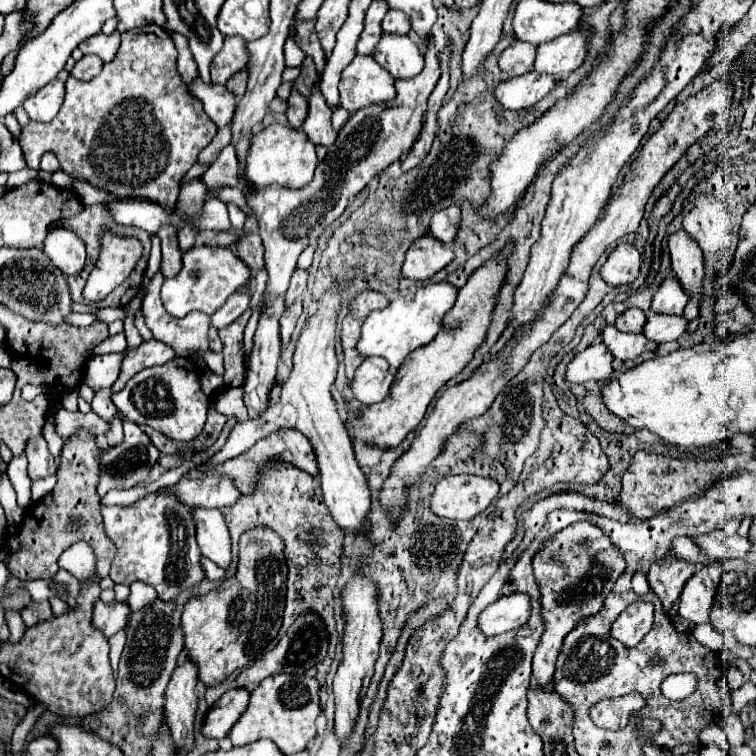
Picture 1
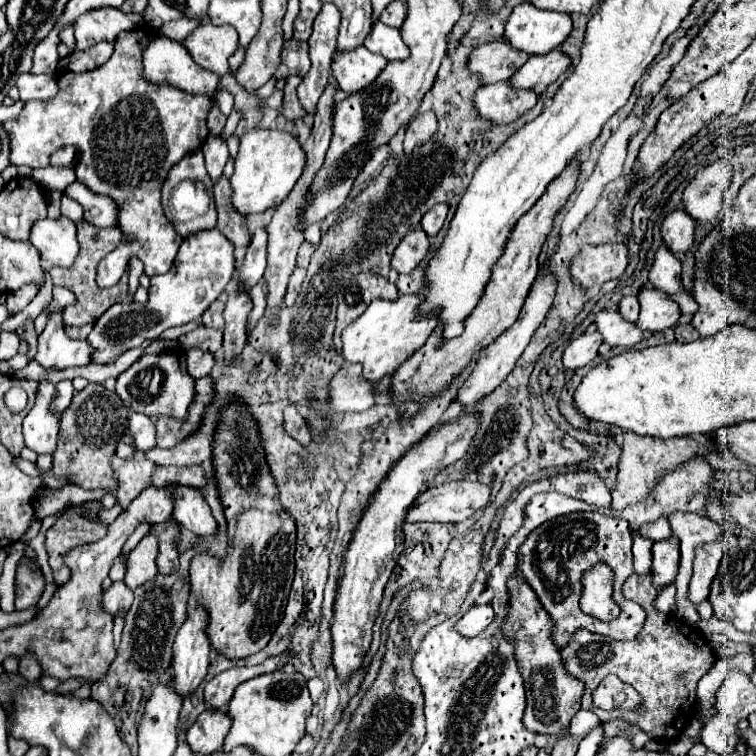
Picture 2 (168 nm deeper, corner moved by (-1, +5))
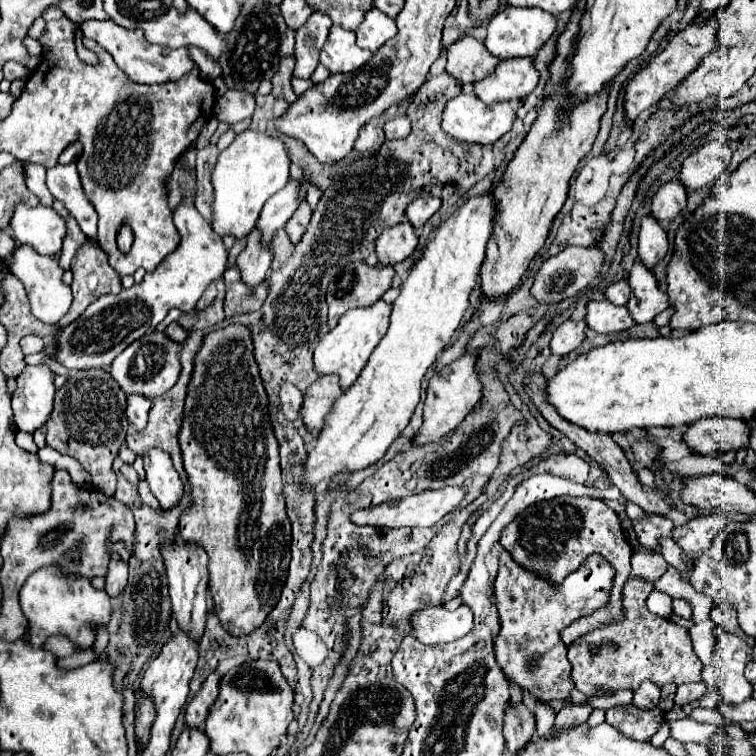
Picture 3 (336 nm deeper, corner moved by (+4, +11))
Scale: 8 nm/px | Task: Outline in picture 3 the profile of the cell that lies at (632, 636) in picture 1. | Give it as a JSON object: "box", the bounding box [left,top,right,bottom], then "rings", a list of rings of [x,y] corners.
{"box":[499,496,633,644],"rings":[[[559,496],[559,498],[531,504],[523,512],[519,512],[511,524],[507,524],[503,528],[499,542],[513,556],[513,560],[517,564],[537,572],[539,576],[543,576],[547,580],[553,580],[553,582],[559,582],[567,574],[575,572],[589,554],[601,554],[614,567],[615,578],[613,578],[611,602],[607,602],[605,606],[601,606],[599,610],[589,616],[579,618],[573,624],[569,624],[561,632],[561,640],[565,644],[571,644],[575,638],[591,632],[593,628],[621,620],[621,616],[623,616],[621,592],[623,592],[623,584],[629,576],[629,570],[631,570],[629,560],[631,560],[633,550],[625,540],[625,534],[623,534],[617,514],[603,500],[587,498],[587,496],[581,496],[581,498]]]}

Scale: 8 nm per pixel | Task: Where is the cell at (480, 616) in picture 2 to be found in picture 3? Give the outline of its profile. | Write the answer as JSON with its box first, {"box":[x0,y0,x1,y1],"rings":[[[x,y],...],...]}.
{"box":[411,606,473,646],"rings":[[[441,606],[425,608],[423,612],[411,614],[411,634],[427,646],[453,642],[463,638],[473,628],[473,612],[467,606],[459,606],[449,612]]]}

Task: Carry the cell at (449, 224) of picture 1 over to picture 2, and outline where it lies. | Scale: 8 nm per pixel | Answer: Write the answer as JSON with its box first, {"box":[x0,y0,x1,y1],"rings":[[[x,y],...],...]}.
{"box":[422,204,448,236],"rings":[[[440,204],[440,206],[434,206],[432,210],[428,210],[428,214],[424,214],[424,218],[422,218],[424,232],[428,236],[436,236],[444,226],[446,214],[448,214],[448,206],[446,204]]]}

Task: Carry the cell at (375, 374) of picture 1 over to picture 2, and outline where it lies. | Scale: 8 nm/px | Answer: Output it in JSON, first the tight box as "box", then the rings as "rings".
{"box":[330,364,376,412],"rings":[[[360,364],[344,366],[330,382],[330,406],[334,412],[362,412],[376,400],[372,382],[362,376]]]}

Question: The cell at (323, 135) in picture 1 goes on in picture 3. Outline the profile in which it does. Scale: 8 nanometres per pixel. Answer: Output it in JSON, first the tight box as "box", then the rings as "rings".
{"box":[295,12,331,78],"rings":[[[313,12],[307,22],[295,32],[295,78],[311,78],[313,70],[319,64],[319,52],[327,40],[331,18],[323,12]]]}

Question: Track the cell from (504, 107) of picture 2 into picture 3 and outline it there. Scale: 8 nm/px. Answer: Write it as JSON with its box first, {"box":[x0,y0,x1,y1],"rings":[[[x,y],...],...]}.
{"box":[441,92,515,144],"rings":[[[465,92],[455,96],[443,110],[443,120],[441,120],[441,130],[455,138],[457,142],[469,142],[469,144],[491,144],[499,140],[503,134],[507,134],[513,126],[515,120],[515,110],[503,102],[503,104],[493,104],[487,106],[483,104],[473,92]]]}

